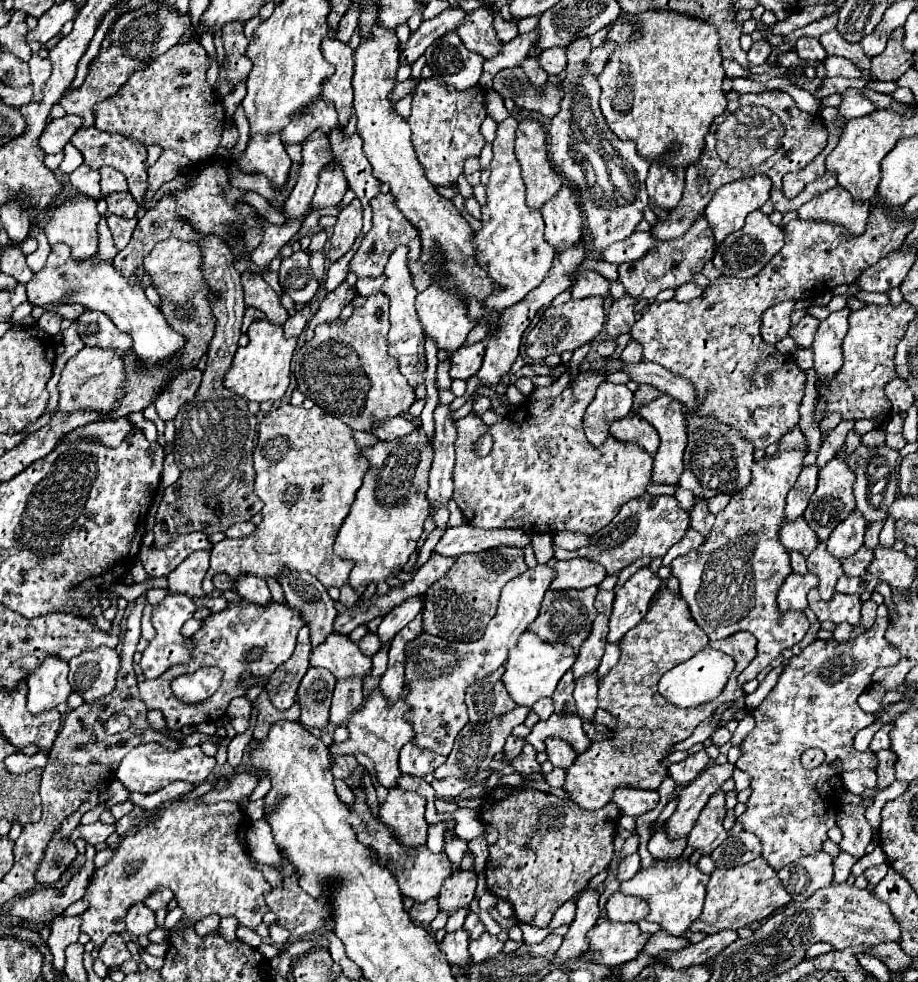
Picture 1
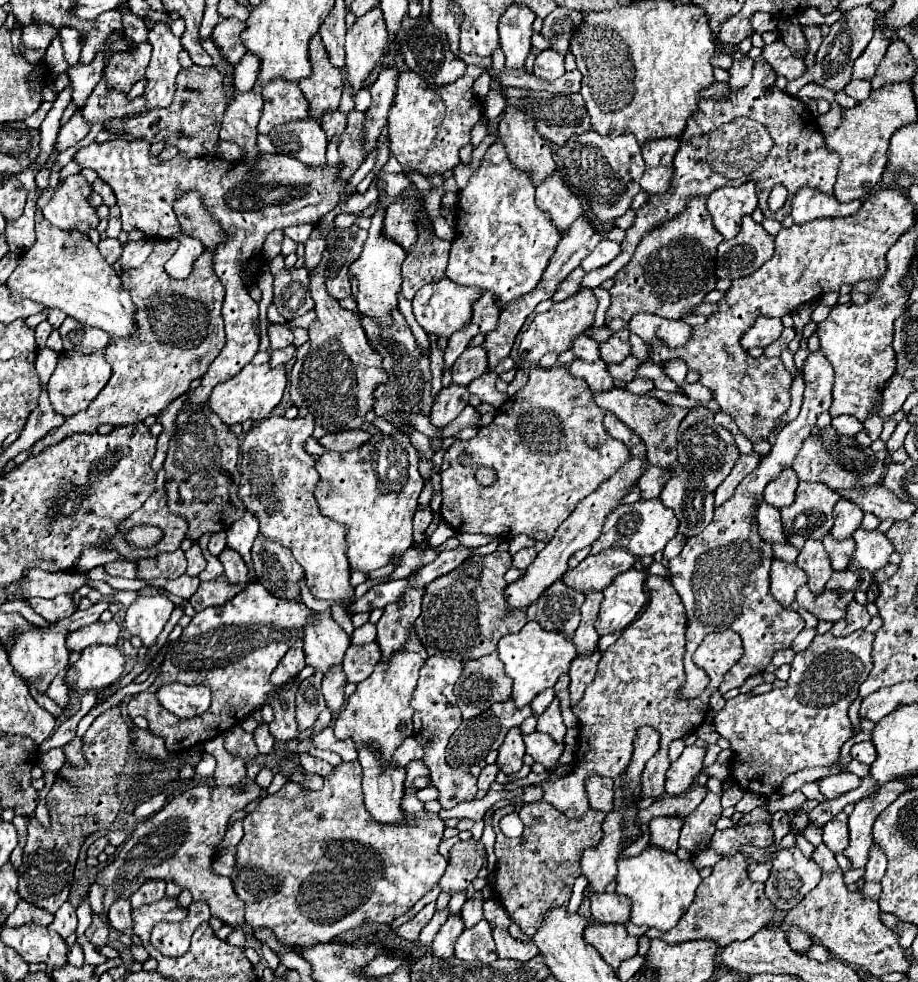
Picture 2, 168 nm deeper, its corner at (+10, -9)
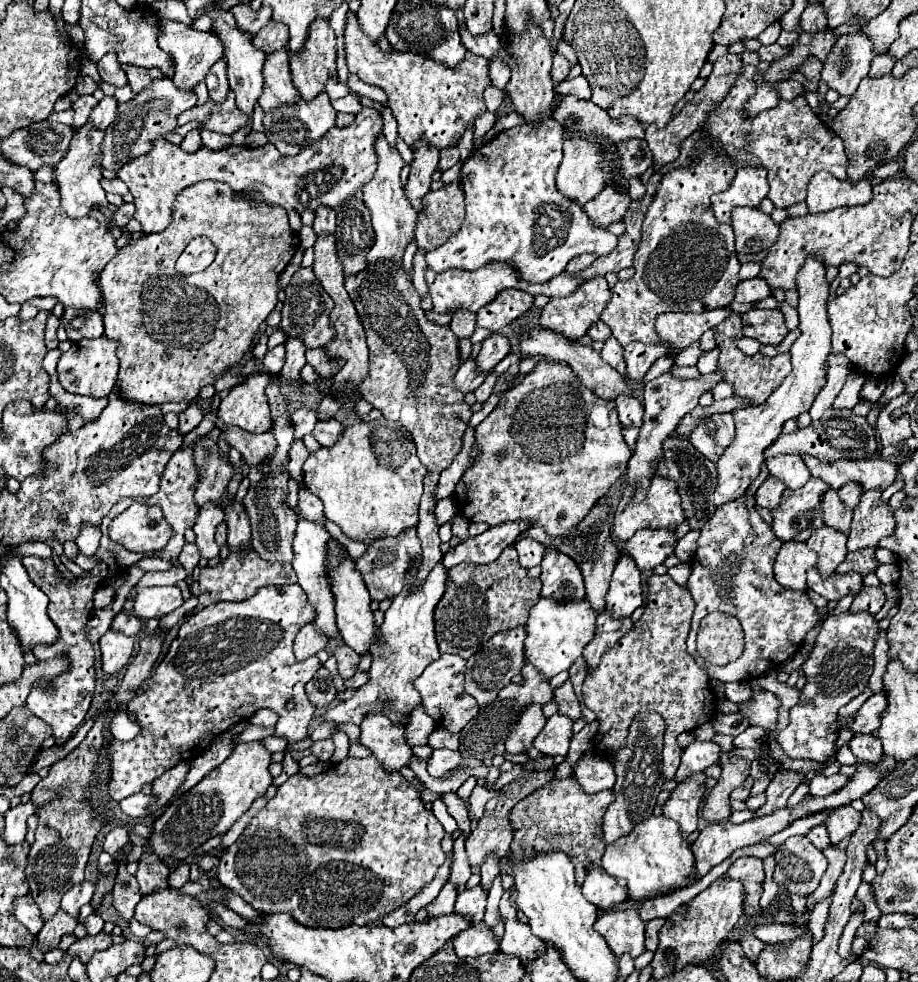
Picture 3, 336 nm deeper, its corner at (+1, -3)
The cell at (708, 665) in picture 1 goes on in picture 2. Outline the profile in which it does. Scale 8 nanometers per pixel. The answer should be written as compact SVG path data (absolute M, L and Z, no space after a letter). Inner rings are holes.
M821 348L815 350L815 352L809 352L805 364L803 364L803 378L805 378L805 398L803 398L803 406L801 406L801 412L799 416L785 424L781 428L781 432L777 434L777 440L771 448L771 452L767 456L761 458L759 466L747 474L741 484L737 486L733 498L729 498L723 506L715 508L715 516L713 520L705 526L703 532L699 532L697 536L691 536L685 544L685 548L681 550L679 556L675 556L671 562L669 562L669 572L671 572L671 584L675 586L683 606L685 606L685 612L687 612L687 628L685 633L686 638L686 653L683 658L686 683L684 686L677 690L677 696L679 698L695 698L699 696L705 688L707 688L707 674L705 670L701 670L695 662L693 662L693 652L697 650L697 646L701 644L701 638L705 638L705 634L709 632L717 632L717 630L735 630L741 640L743 640L743 656L741 660L737 662L737 666L733 666L727 674L725 674L725 680L721 684L721 694L729 692L731 688L739 688L747 678L755 676L755 674L761 674L765 670L765 666L771 662L773 654L777 650L783 650L783 648L789 648L791 642L795 640L795 636L803 630L805 622L803 618L793 612L791 608L781 608L777 604L777 600L773 600L773 596L769 594L769 570L771 570L771 562L773 562L773 548L771 544L763 542L761 536L757 534L757 518L753 518L753 510L757 510L757 502L763 500L763 490L765 486L777 478L777 474L781 474L781 470L789 468L793 464L793 460L797 458L801 446L803 446L803 440L811 434L813 426L817 424L817 418L829 410L831 406L831 390L833 390L833 366L829 366L829 360L825 360L825 354L821 354Z

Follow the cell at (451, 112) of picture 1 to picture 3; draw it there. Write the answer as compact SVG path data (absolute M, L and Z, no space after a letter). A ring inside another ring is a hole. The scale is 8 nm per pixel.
M348 14L344 40L348 70L362 82L378 86L388 94L388 106L398 122L398 136L404 138L408 146L424 138L438 150L448 148L456 144L466 132L466 126L474 124L474 118L486 110L482 94L492 82L488 78L488 60L482 56L468 52L458 68L446 68L446 64L412 52L384 52L358 28L354 14Z

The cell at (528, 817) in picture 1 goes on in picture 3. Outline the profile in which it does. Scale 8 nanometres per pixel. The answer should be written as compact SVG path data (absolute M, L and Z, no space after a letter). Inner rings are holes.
M574 776L544 784L542 788L538 788L536 792L526 796L512 808L510 820L516 828L516 834L510 850L514 854L514 860L522 860L536 852L564 852L570 856L576 868L576 882L582 884L586 878L588 864L602 862L602 854L606 848L604 832L602 832L602 816L610 806L610 802L614 802L612 790L586 794L582 792L582 788L578 788ZM522 822L530 822L530 824L522 826Z

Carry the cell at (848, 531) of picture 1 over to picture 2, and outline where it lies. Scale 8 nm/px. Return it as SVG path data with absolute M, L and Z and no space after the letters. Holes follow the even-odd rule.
M841 498L833 510L833 518L835 518L835 524L831 528L833 538L845 540L845 538L851 538L853 530L859 528L863 520L863 512L859 510L857 504L849 502L847 498Z

